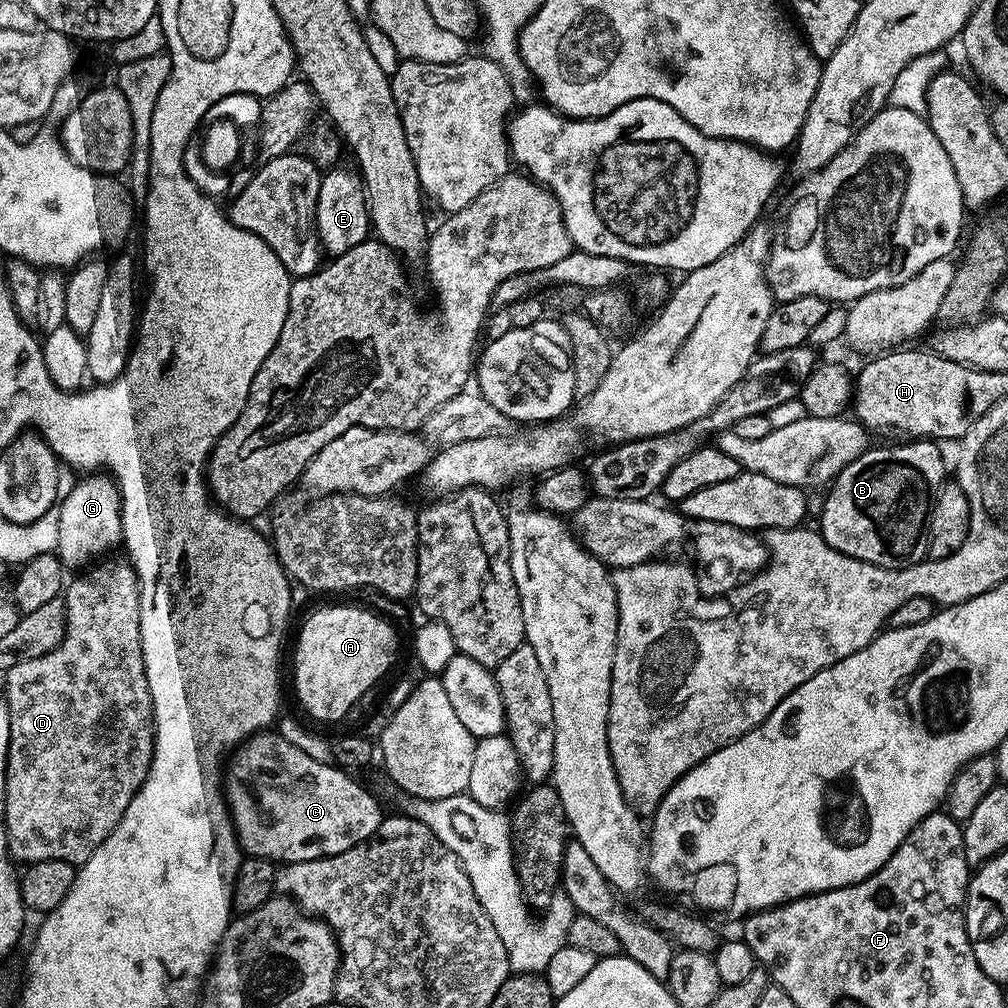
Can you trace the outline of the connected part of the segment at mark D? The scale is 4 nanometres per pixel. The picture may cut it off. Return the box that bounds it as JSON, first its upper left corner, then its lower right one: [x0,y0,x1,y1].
[3,559,152,866]

